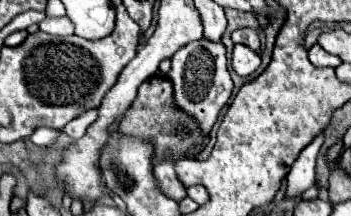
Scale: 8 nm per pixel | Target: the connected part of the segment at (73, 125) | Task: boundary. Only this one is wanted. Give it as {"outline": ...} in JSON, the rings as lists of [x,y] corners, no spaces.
{"outline":[[[86,110],[82,112],[80,116],[76,116],[74,120],[70,120],[66,124],[66,134],[72,138],[72,140],[80,140],[84,134],[86,134],[86,128],[98,118],[98,112],[96,110]]]}

